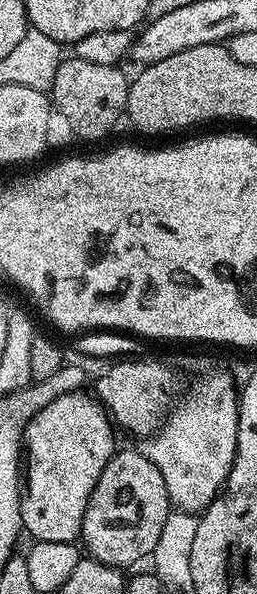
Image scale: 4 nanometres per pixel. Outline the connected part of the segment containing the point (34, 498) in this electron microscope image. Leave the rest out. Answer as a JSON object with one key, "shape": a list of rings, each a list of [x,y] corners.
{"shape":[[[72,390],[51,400],[23,431],[21,524],[24,533],[38,542],[76,543],[80,539],[91,492],[115,453],[114,423],[92,393],[83,393]]]}

